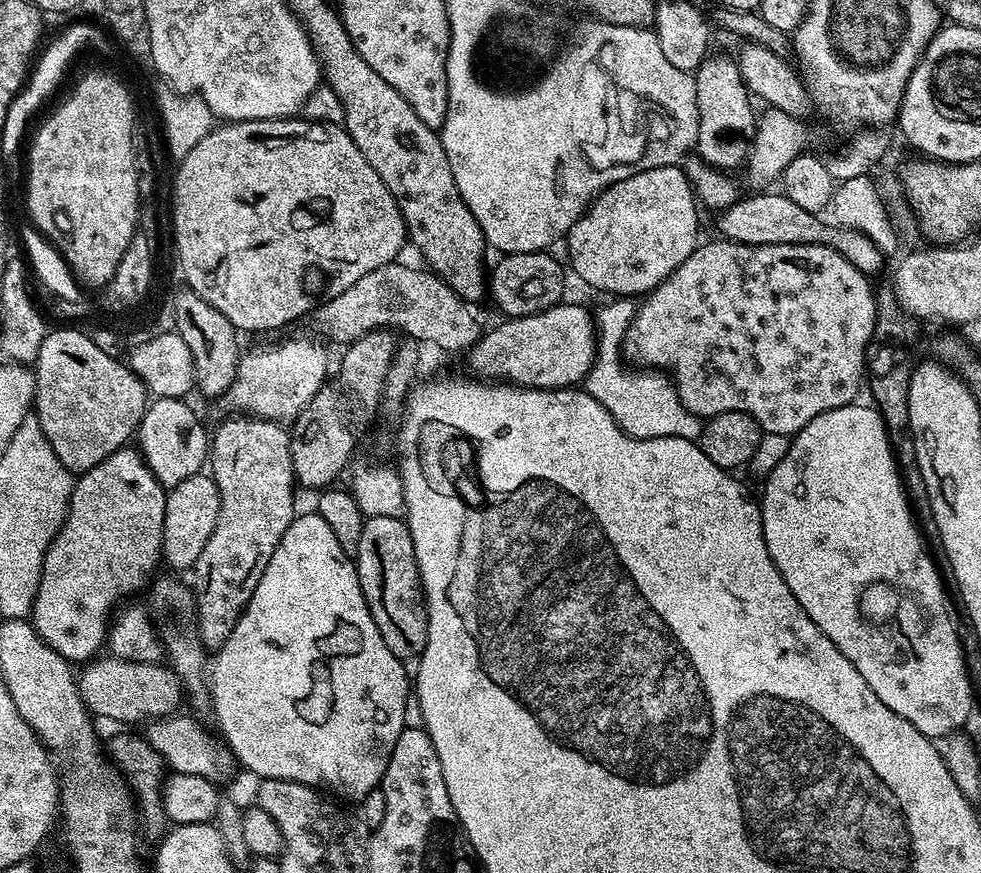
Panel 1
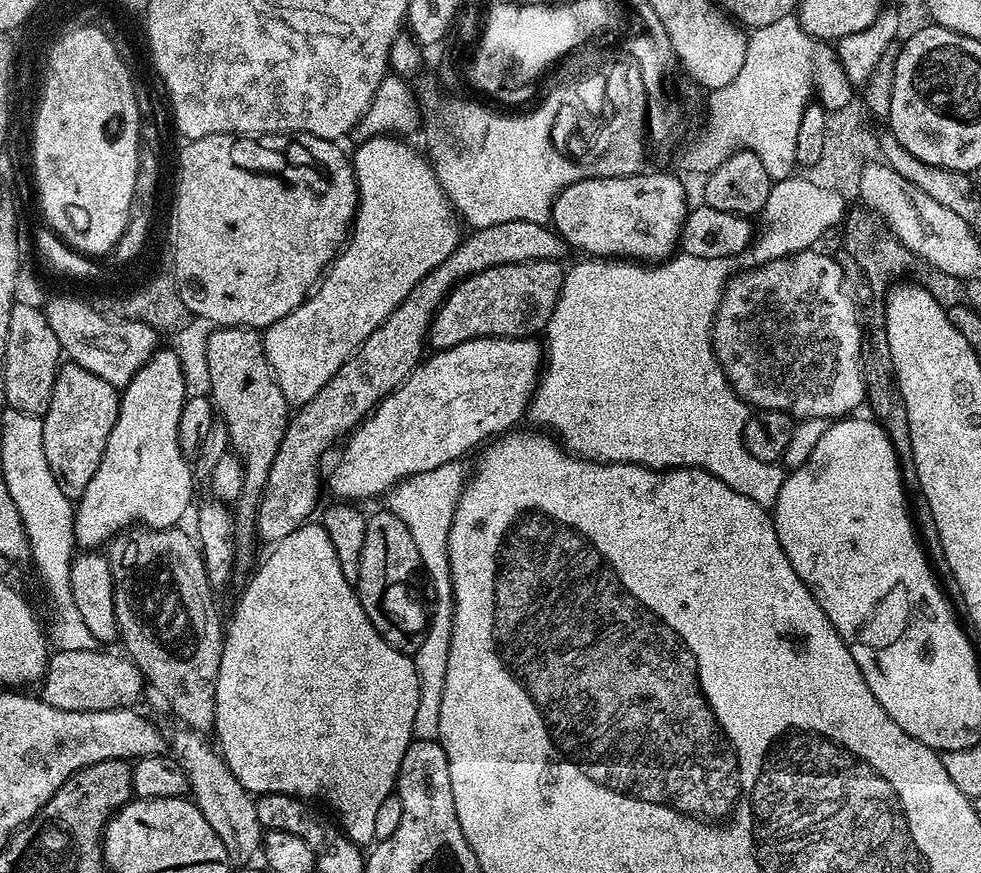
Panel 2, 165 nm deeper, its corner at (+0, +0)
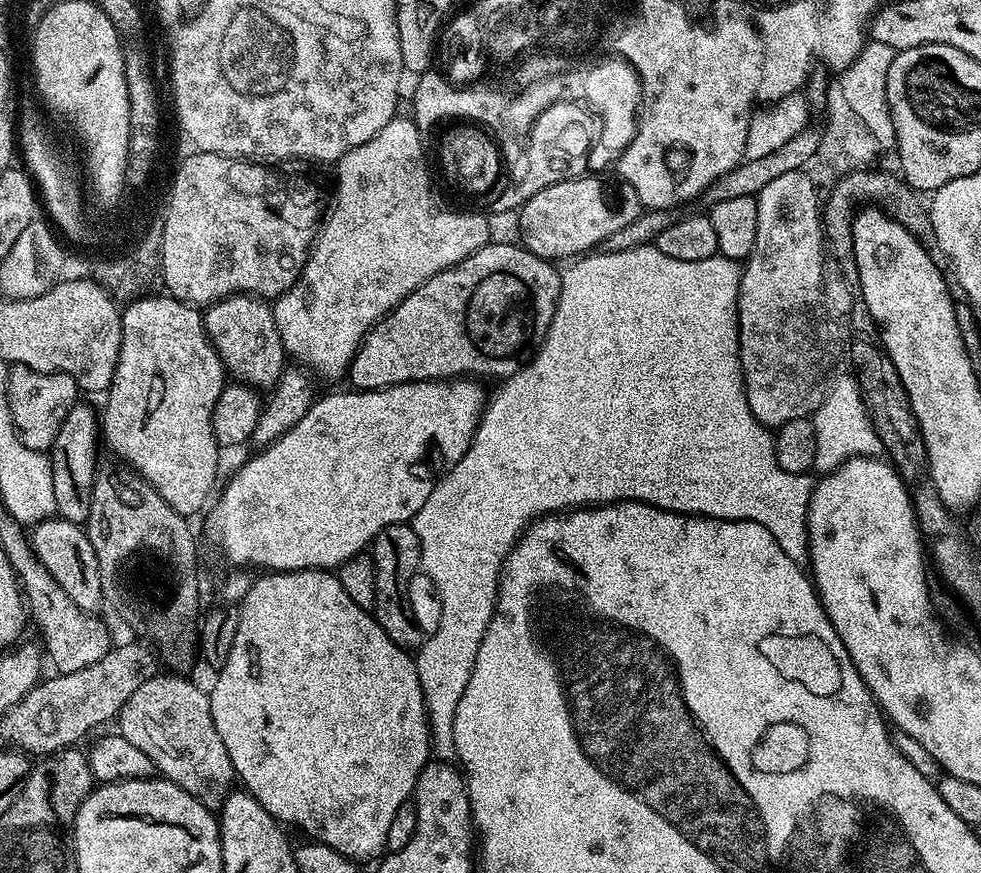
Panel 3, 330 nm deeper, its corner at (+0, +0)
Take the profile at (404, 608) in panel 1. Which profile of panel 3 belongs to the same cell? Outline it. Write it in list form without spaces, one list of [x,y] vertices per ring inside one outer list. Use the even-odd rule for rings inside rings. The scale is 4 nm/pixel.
[[[411,523],[386,526],[372,541],[370,555],[376,565],[376,602],[374,607],[376,621],[399,648],[419,649],[426,639],[426,632],[420,629],[419,622],[412,617],[412,600],[408,597],[408,587],[412,584],[412,575],[420,568],[418,534],[412,529]]]

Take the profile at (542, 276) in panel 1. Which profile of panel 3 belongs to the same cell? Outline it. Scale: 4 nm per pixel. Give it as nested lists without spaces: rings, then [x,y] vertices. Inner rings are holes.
[[[489,242],[479,248],[474,254],[467,256],[462,262],[434,274],[422,286],[418,286],[405,298],[405,300],[393,308],[387,316],[383,316],[379,322],[364,335],[360,348],[354,354],[352,365],[349,366],[346,376],[352,379],[351,387],[356,390],[375,390],[377,388],[390,388],[394,384],[405,384],[415,380],[454,380],[457,378],[485,378],[484,376],[500,376],[507,378],[518,369],[523,368],[540,348],[541,342],[546,338],[550,330],[550,322],[554,318],[554,310],[558,306],[560,297],[560,277],[557,265],[551,260],[543,260],[542,257],[529,252],[527,248],[516,244],[496,244]]]

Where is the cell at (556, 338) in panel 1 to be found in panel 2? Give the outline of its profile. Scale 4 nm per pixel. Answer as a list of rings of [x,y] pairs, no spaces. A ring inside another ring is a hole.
[[[483,336],[453,348],[433,351],[432,357],[421,359],[403,384],[376,405],[339,449],[340,461],[332,472],[334,497],[352,502],[368,500],[371,496],[383,497],[408,476],[429,472],[451,460],[460,460],[471,448],[479,449],[485,442],[515,429],[512,427],[520,419],[525,419],[542,377],[542,344],[538,341],[536,338]]]

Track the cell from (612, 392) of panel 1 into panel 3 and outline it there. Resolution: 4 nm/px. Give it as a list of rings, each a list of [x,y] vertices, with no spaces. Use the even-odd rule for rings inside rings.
[[[643,244],[634,250],[621,252],[596,250],[581,255],[568,266],[560,277],[560,297],[550,322],[550,330],[536,355],[523,368],[507,377],[501,383],[504,385],[493,396],[491,393],[466,454],[462,454],[459,462],[436,481],[430,490],[430,498],[426,498],[426,506],[422,506],[422,510],[418,510],[410,522],[420,543],[420,568],[432,579],[436,596],[440,599],[440,621],[414,656],[424,695],[424,710],[428,713],[430,752],[440,762],[456,760],[454,710],[458,710],[458,701],[466,692],[466,682],[470,682],[470,674],[478,658],[478,646],[490,626],[492,615],[496,613],[496,591],[500,585],[500,570],[504,567],[504,560],[533,520],[565,510],[616,504],[619,500],[637,500],[667,512],[681,512],[684,516],[758,522],[758,526],[766,526],[766,530],[774,534],[774,542],[782,546],[789,558],[797,562],[808,560],[808,507],[814,487],[813,477],[782,470],[775,457],[773,433],[760,424],[758,418],[754,418],[746,402],[744,374],[740,370],[740,323],[736,313],[741,265],[719,254],[702,258],[698,262],[682,262],[678,258],[666,258],[666,254],[662,254],[662,250],[652,244]]]

